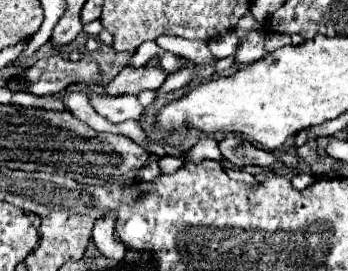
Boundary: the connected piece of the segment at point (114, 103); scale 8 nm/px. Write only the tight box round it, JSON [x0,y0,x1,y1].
[82,90,142,122]

